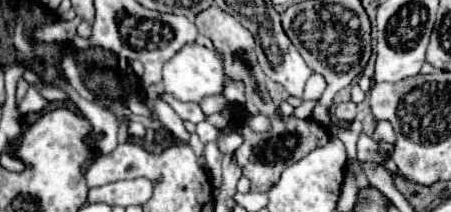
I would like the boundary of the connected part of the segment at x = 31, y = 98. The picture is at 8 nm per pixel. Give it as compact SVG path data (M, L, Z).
M30 84L30 90L26 92L24 100L20 100L20 102L18 102L18 112L20 112L20 114L40 112L46 104L48 104L48 100L46 100L46 98L42 98L42 96L38 94L38 88L36 88L34 84Z

